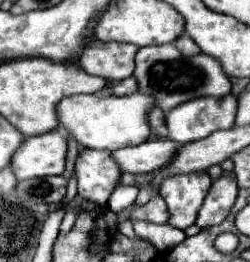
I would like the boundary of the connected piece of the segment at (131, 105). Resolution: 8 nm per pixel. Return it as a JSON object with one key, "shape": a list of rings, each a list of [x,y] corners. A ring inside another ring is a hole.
{"shape":[[[132,93],[126,97],[110,95],[110,97],[98,97],[98,95],[72,95],[60,101],[58,105],[58,121],[62,129],[74,139],[92,149],[108,149],[116,151],[122,147],[132,147],[148,141],[150,137],[150,123],[148,123],[148,113],[150,109],[156,107],[154,97],[142,95],[142,93]]]}

